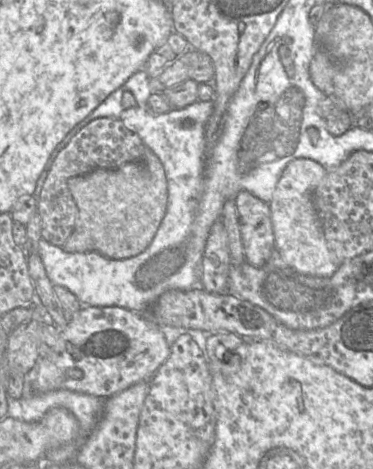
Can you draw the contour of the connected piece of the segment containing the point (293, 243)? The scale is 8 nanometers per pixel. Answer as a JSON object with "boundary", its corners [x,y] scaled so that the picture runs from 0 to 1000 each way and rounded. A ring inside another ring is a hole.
{"boundary":[[[796,337],[764,356],[718,433],[729,454],[737,529],[791,578],[847,591],[885,591],[912,567],[879,529],[863,475],[839,431],[839,412],[877,373],[877,362],[826,337]]]}

